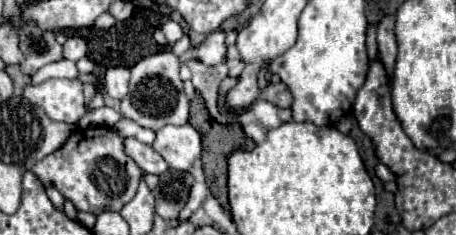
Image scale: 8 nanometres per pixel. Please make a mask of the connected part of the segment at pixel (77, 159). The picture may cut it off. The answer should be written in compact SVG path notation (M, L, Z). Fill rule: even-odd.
M112 128L74 130L66 144L34 164L32 172L44 188L54 186L76 206L78 212L92 212L94 216L106 210L120 212L122 206L134 198L142 176L138 164L124 154L122 136Z

